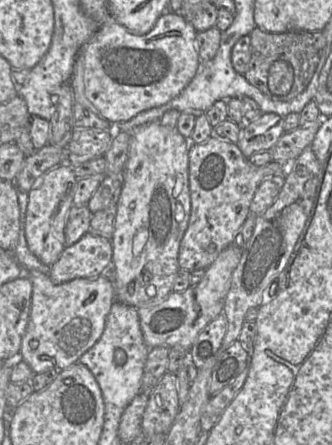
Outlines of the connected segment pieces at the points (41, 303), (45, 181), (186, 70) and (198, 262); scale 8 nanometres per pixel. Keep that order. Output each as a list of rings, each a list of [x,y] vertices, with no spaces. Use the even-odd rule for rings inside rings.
[[[39,271],[24,274],[31,280],[33,290],[29,321],[21,341],[19,358],[29,365],[34,374],[49,369],[59,372],[79,362],[80,357],[102,336],[107,315],[116,301],[114,284],[104,275],[94,279],[76,278],[62,284],[55,284],[49,274]]]
[[[64,162],[46,172],[28,192],[24,232],[30,251],[46,266],[52,266],[65,246],[65,227],[78,178]]]
[[[168,8],[153,29],[144,35],[133,33],[115,20],[105,23],[80,50],[86,97],[110,123],[130,120],[140,112],[166,104],[185,89],[197,72],[200,57],[196,48],[196,34],[196,29],[187,19]]]
[[[212,135],[200,144],[189,147],[189,191],[191,210],[188,227],[181,239],[178,253],[179,268],[189,272],[205,270],[218,254],[230,245],[250,213],[250,204],[259,185],[274,175],[285,175],[289,164],[271,161],[265,166],[253,165],[243,155],[237,143]]]

